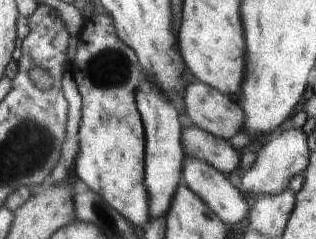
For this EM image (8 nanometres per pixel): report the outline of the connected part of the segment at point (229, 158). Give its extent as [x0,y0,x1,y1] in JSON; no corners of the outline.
[182,126,242,174]

